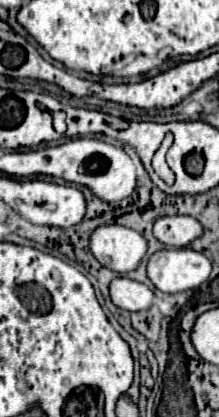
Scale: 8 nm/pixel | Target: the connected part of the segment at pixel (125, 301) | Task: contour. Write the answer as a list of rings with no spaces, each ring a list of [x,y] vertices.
[[[118,277],[110,283],[110,297],[116,307],[124,311],[146,311],[154,303],[154,293],[144,283],[132,281],[128,277]]]

